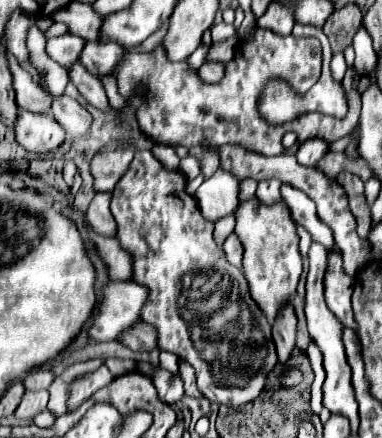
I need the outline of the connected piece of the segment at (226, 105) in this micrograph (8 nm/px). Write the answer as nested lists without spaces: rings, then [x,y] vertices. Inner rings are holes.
[[[258,28],[256,34],[250,40],[244,40],[242,44],[242,56],[234,56],[232,62],[226,64],[226,74],[220,82],[216,84],[208,84],[204,82],[196,70],[188,68],[188,62],[166,62],[166,48],[162,48],[162,44],[146,54],[140,52],[130,52],[116,68],[114,76],[118,80],[118,92],[128,98],[130,104],[134,104],[136,112],[138,112],[138,120],[140,120],[140,128],[144,132],[150,132],[150,136],[156,142],[162,144],[182,144],[186,148],[190,146],[214,146],[214,144],[242,144],[248,150],[260,152],[264,156],[278,156],[284,154],[284,146],[282,146],[282,136],[284,132],[292,130],[298,134],[298,140],[304,142],[308,138],[324,138],[324,140],[332,140],[332,142],[348,135],[353,127],[359,122],[361,112],[361,96],[357,91],[360,75],[354,68],[348,68],[341,82],[346,93],[348,103],[348,112],[345,118],[336,119],[324,114],[302,114],[300,118],[290,120],[290,124],[278,124],[278,128],[270,128],[266,124],[266,120],[262,120],[262,116],[258,116],[258,96],[262,94],[262,88],[266,88],[266,84],[270,80],[284,80],[292,90],[298,90],[300,94],[310,90],[314,80],[320,78],[320,66],[322,66],[322,54],[320,54],[320,42],[314,38],[294,38],[290,36],[280,36],[274,34],[272,30],[264,30]],[[138,86],[146,88],[146,94],[138,94]]]

